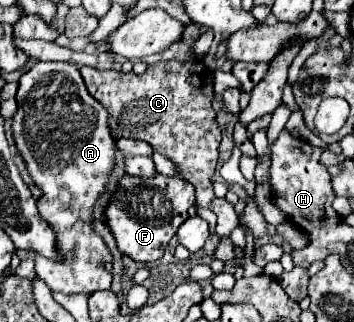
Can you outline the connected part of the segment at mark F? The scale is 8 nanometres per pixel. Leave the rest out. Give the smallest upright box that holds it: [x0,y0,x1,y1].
[106,175,194,263]

